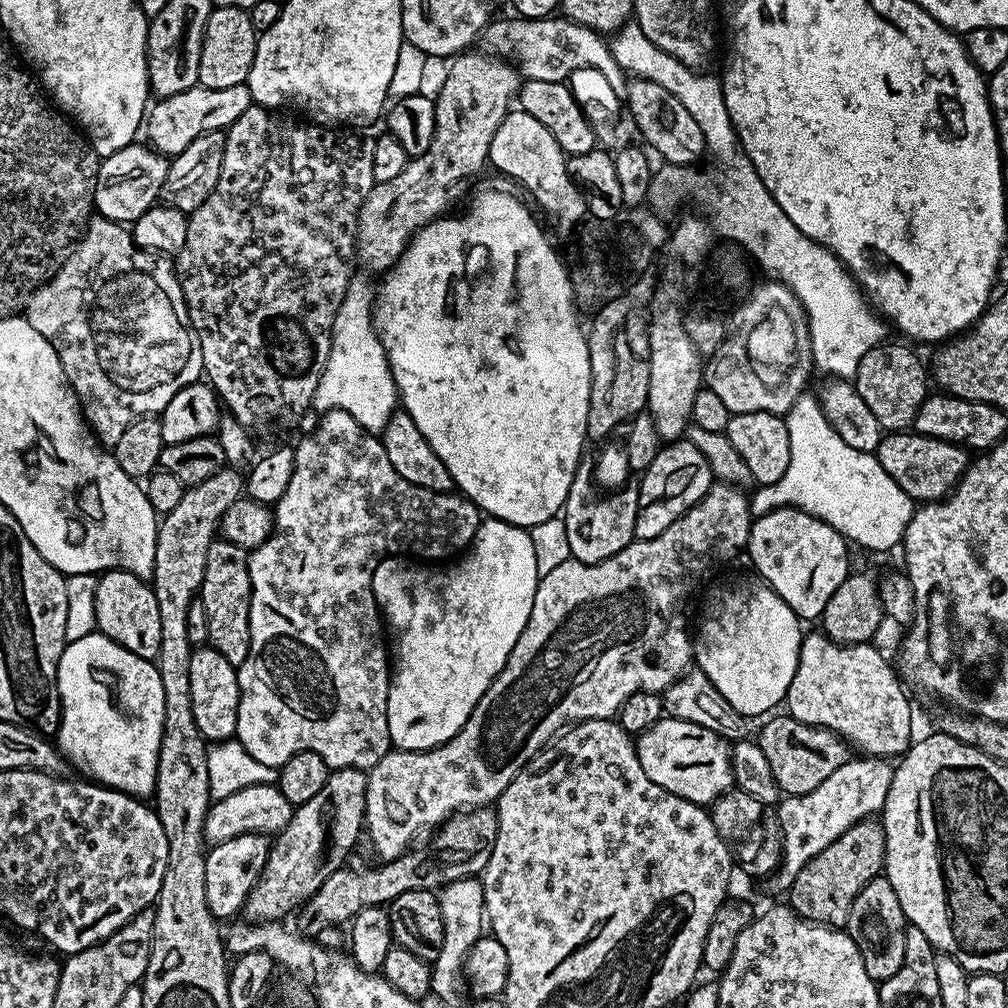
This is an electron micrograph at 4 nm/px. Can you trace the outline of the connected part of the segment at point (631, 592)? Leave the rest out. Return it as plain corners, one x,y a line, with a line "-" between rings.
713,483
712,488
704,497
690,510
681,514
670,526
666,526
666,530
662,530
662,534
658,534
658,538
633,539
631,544
618,550
618,554
597,564
568,559
550,571
550,574
540,577
534,594
534,610
530,610
530,622
526,622
526,630
522,630
518,642
514,642
514,650
510,650
510,658
506,658
506,666
502,666
502,670
494,678
494,682
486,690
486,694
482,694
482,698
474,706
470,718
466,718
462,730
458,730
458,734
454,734
454,738
450,738
445,744
440,744
437,748
431,748
425,752
390,750
368,772
364,827
366,836
372,839
372,848
380,855
381,861
397,860
404,855
413,843
411,840
423,828
431,829
433,826
439,826
449,816
461,810
491,805
500,797
502,790
506,790
506,786
510,786
513,778
539,754
541,748
549,743
569,722
613,719
619,713
622,702
626,702
626,698
630,698
630,694
635,692
663,693
664,689
673,684
679,676
683,676
685,672
689,671
694,660
694,640
690,635
690,628
688,632
688,599
691,598
692,591
699,586
700,579
711,568
716,568
719,564
734,559
739,552
741,555
748,547
748,535
752,529
754,517
750,511
749,497
743,496
739,492
740,490
735,484

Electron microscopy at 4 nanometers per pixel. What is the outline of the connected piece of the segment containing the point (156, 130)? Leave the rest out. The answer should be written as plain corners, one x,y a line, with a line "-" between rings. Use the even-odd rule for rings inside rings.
247,83
228,86
225,90
214,90
212,87
196,85
190,90
182,90
182,94
165,96
151,105
146,116
147,143
161,156
175,158
194,138
204,133
226,130
238,118
253,107
254,101

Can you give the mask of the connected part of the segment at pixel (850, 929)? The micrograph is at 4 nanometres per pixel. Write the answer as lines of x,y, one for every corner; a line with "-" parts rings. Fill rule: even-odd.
876,876
862,890
858,890
858,898
850,906
846,931
848,937
858,946
858,954
862,954
862,963
866,965
866,974
877,982
882,982
902,967
902,958
906,958
906,934
909,930
908,919
904,916
902,902
898,902
898,894
894,894
894,886
890,886
887,876

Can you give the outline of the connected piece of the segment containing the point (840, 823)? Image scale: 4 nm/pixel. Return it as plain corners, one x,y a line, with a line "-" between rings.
849,758
822,786
814,786
801,796
790,796
781,799
778,804
778,823
782,837
782,872
786,876
776,874
770,883
776,892
783,893
789,887
789,878
796,876
810,858
814,858
834,838
842,838
850,826
860,820
867,820
879,813
886,802
886,794
890,794
893,765
884,758

